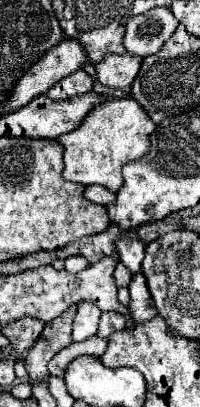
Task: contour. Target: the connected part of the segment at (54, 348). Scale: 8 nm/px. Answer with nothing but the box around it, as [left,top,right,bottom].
[25,305,77,383]

